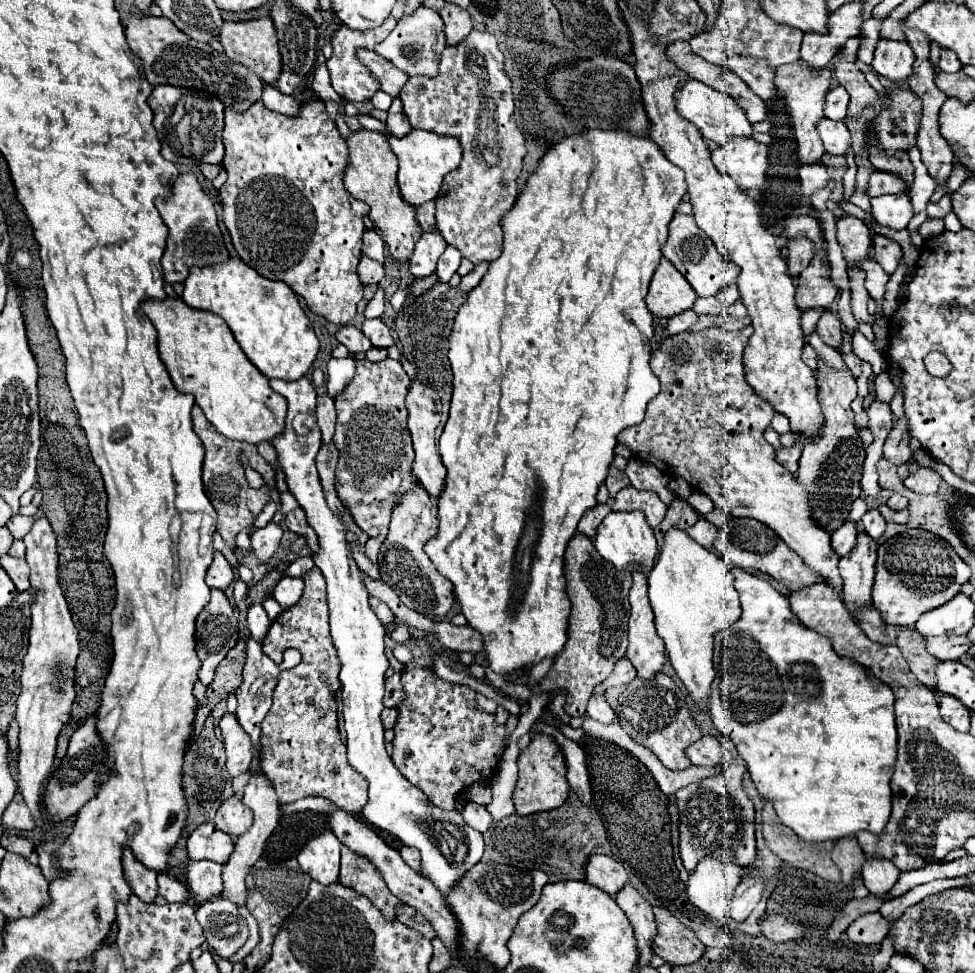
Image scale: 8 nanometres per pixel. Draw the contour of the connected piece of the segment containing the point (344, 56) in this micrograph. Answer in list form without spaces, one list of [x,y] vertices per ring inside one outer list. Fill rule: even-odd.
[[[390,15],[378,29],[368,29],[368,31],[360,31],[360,29],[350,29],[350,27],[340,27],[334,37],[332,37],[332,57],[328,59],[328,71],[330,71],[330,79],[332,79],[332,87],[334,91],[344,97],[346,101],[364,101],[364,99],[370,99],[380,87],[378,87],[378,81],[374,81],[368,73],[368,69],[356,59],[356,49],[358,47],[368,47],[368,49],[374,49],[378,43],[382,43],[390,31],[394,29],[396,25],[396,19]]]

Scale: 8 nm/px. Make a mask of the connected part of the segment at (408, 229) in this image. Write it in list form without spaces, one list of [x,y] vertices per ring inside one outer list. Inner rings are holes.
[[[362,129],[358,133],[352,133],[346,143],[350,149],[350,161],[344,177],[346,189],[356,199],[362,199],[370,205],[370,219],[374,221],[376,231],[384,239],[390,255],[398,261],[408,261],[410,253],[414,253],[418,237],[422,237],[422,227],[416,221],[416,207],[402,201],[402,193],[396,181],[396,157],[390,151],[386,137],[382,133]]]

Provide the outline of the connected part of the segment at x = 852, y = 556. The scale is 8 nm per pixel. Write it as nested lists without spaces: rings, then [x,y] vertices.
[[[858,531],[858,541],[854,549],[844,555],[838,563],[840,575],[844,579],[842,601],[848,609],[866,605],[870,601],[870,589],[874,583],[874,563],[876,563],[876,541],[866,537],[864,531]]]

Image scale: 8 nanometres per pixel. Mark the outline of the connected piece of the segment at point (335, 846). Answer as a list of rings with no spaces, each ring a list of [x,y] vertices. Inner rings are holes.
[[[324,831],[322,835],[308,841],[300,849],[296,859],[302,871],[306,871],[312,879],[316,879],[322,885],[330,885],[338,879],[340,847],[342,843],[338,841],[338,837],[334,837],[332,831]]]

